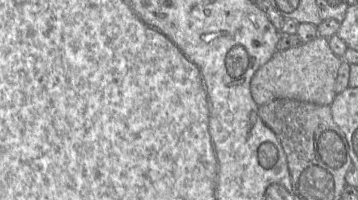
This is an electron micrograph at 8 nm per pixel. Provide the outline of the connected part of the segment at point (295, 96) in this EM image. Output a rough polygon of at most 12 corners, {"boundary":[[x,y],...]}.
{"boundary":[[321,36],[278,50],[254,73],[258,106],[330,106],[342,61]]}

